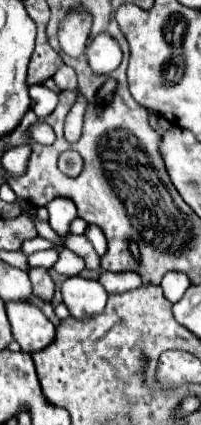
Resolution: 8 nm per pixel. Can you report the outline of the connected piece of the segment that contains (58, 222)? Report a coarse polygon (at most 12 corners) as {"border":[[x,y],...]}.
{"border":[[53,199],[47,205],[49,225],[65,249],[69,225],[77,217],[71,199]]}

